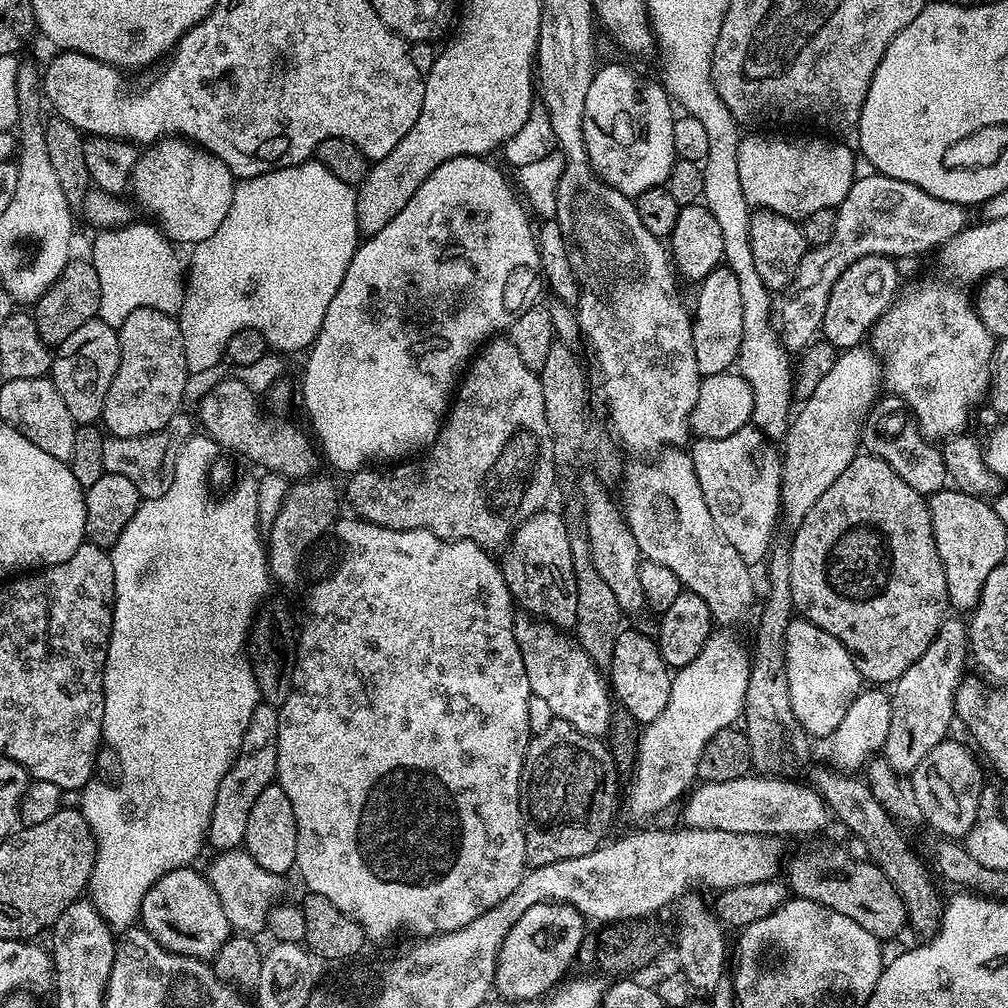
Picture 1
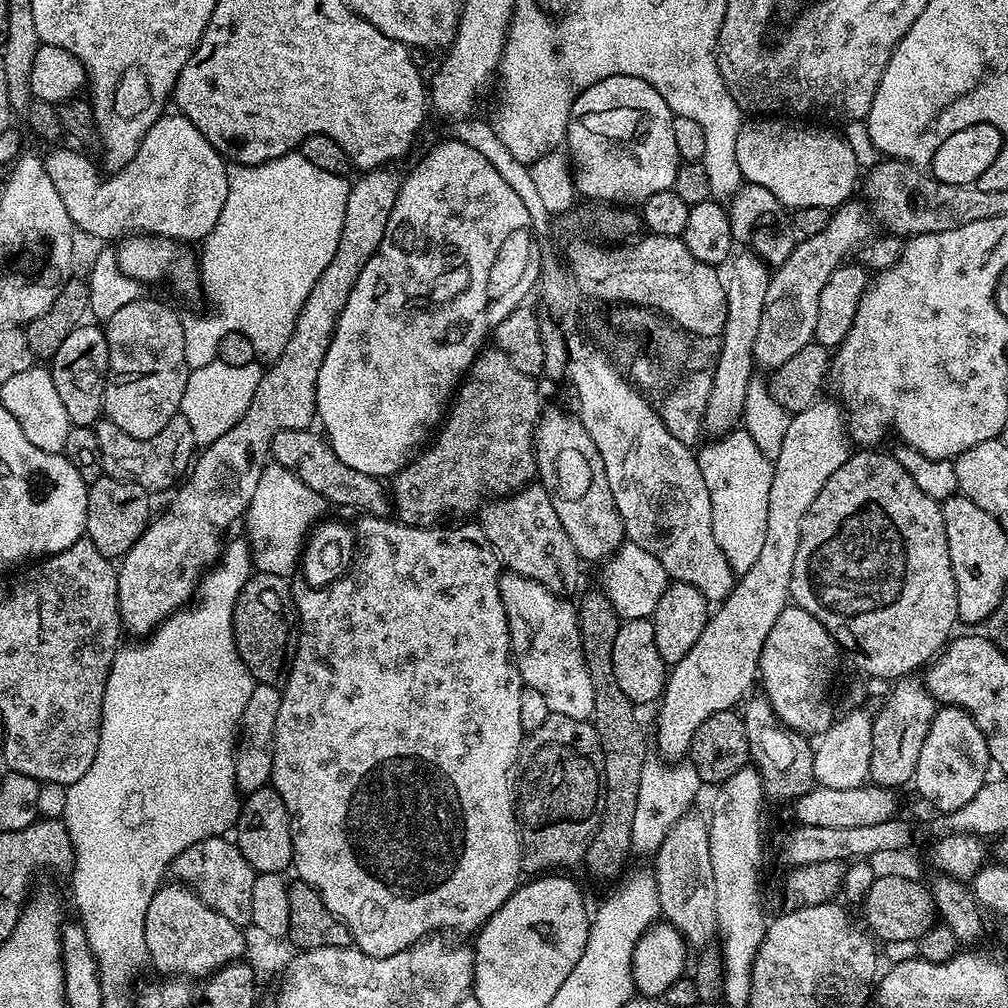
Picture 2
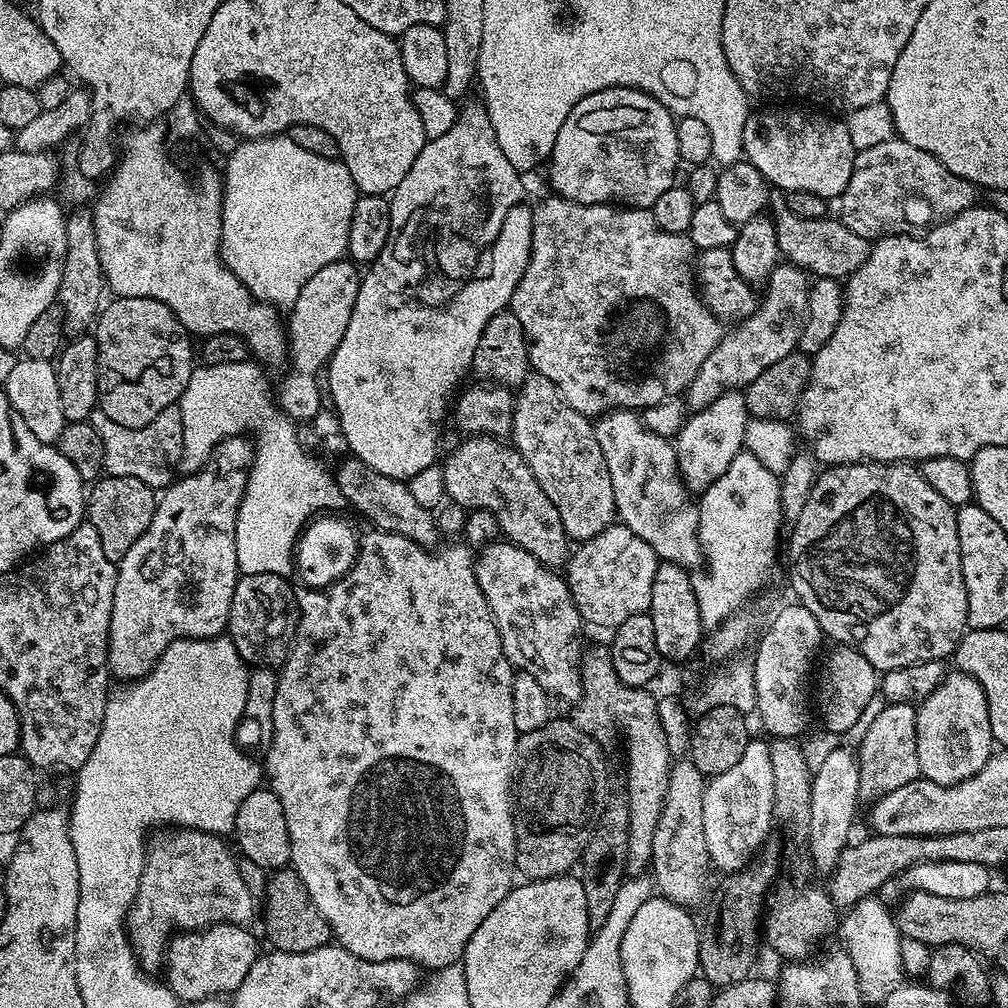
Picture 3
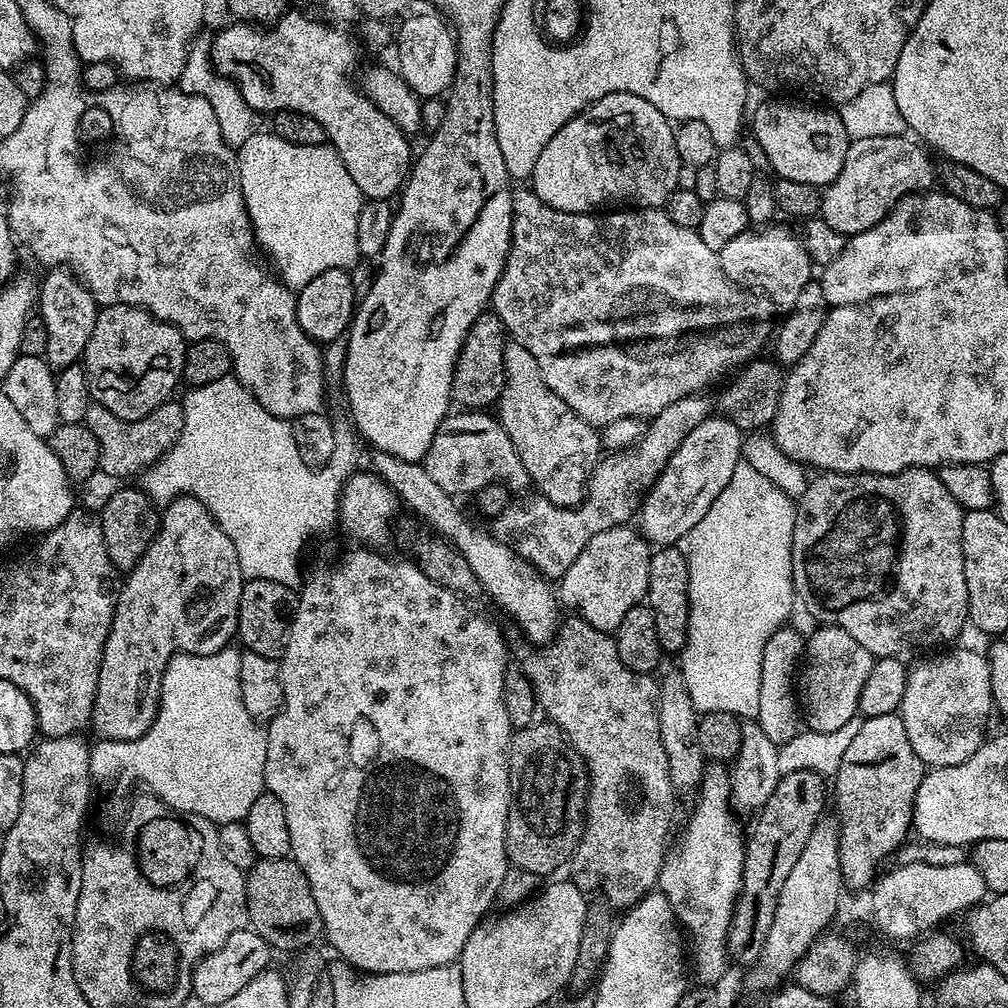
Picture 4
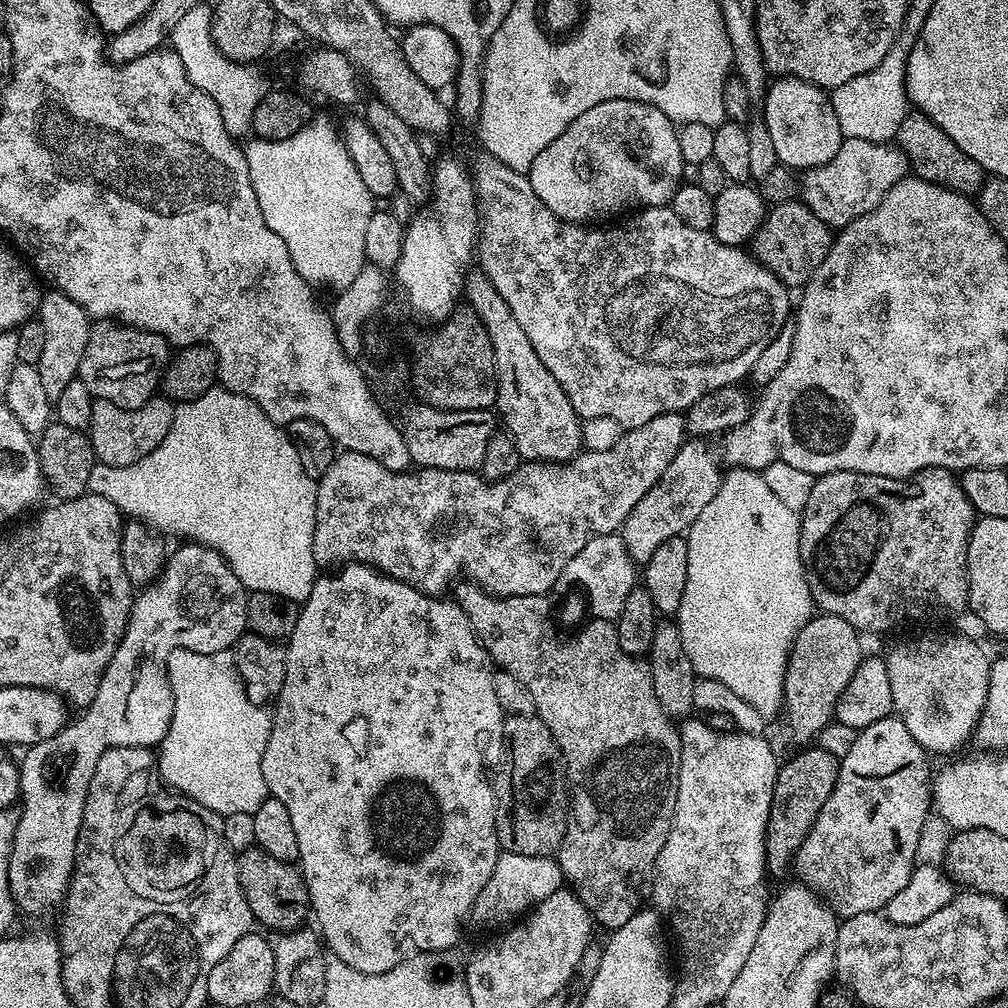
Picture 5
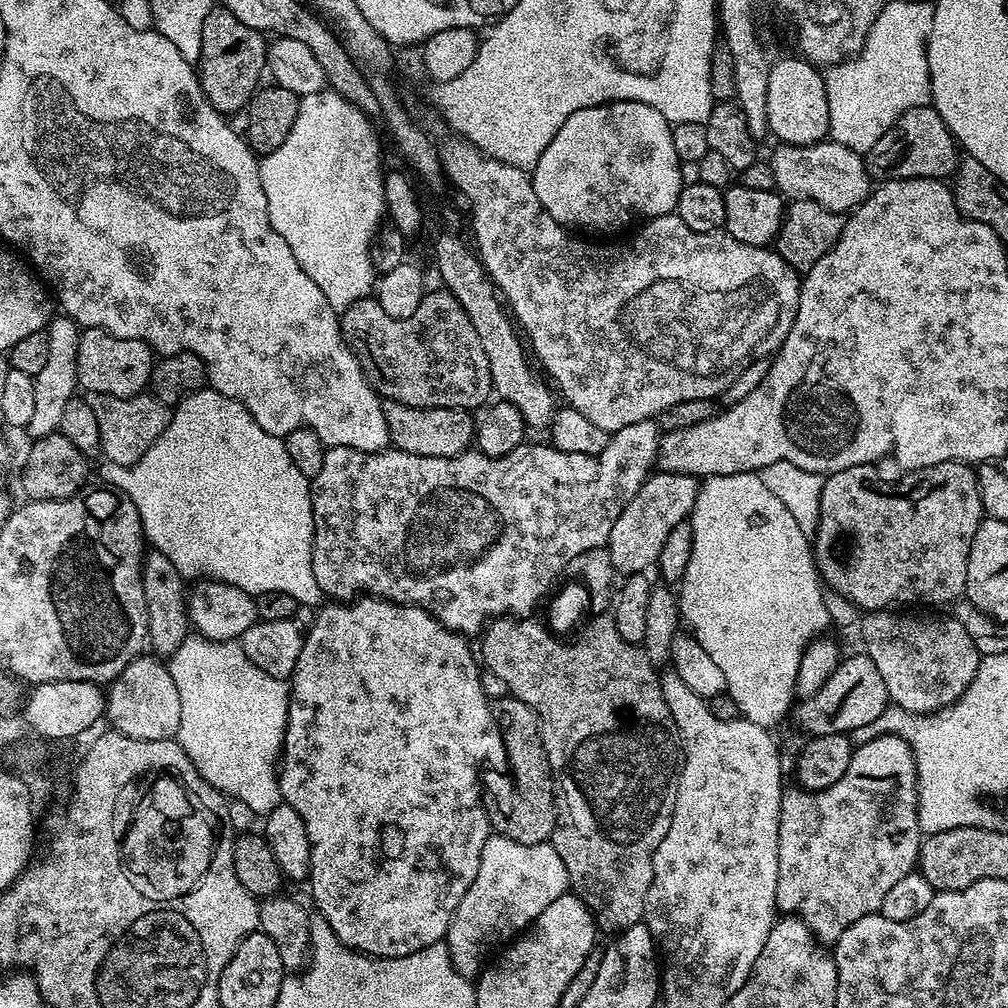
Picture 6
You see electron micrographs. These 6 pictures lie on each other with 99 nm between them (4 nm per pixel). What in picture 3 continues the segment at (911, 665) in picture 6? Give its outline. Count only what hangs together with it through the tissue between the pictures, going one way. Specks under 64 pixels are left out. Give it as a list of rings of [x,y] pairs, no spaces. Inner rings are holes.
[[[952,670],[916,708],[916,753],[920,776],[942,786],[960,784],[978,774],[994,751],[986,694],[973,676]]]

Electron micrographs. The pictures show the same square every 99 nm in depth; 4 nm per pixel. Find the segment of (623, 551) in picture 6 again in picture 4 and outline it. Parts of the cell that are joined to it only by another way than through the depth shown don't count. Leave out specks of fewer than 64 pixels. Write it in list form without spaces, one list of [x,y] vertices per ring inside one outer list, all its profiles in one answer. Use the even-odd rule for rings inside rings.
[[[719,414],[709,416],[686,434],[638,509],[638,531],[649,545],[675,545],[702,522],[706,510],[714,506],[714,498],[718,498],[726,482],[730,482],[734,466],[741,463],[744,441],[740,428]]]

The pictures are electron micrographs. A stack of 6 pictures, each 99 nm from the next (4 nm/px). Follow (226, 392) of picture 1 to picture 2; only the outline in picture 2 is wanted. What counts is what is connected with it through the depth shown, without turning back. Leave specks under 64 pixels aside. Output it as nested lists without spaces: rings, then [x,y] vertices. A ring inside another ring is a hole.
[[[303,428],[302,430],[282,430],[272,439],[271,459],[290,470],[310,490],[314,490],[327,500],[329,505],[340,508],[357,508],[357,513],[370,516],[387,517],[390,512],[390,496],[379,479],[367,476],[358,470],[350,470],[338,454],[328,445],[327,439],[319,431]],[[317,432],[317,433],[316,433]]]

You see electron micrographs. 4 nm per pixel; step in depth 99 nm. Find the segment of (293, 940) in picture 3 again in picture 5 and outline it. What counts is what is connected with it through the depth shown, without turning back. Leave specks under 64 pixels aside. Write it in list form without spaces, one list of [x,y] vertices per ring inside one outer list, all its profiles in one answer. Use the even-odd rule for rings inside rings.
[[[253,846],[236,856],[236,869],[246,906],[250,906],[252,919],[261,929],[269,928],[264,930],[275,934],[305,927],[307,920],[304,919],[310,916],[308,891],[304,875],[295,863],[282,862],[266,849]]]

